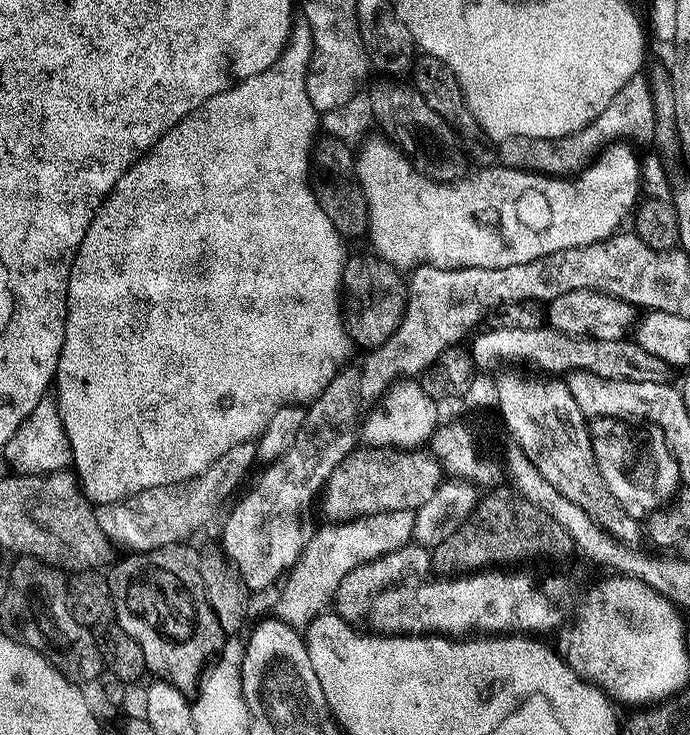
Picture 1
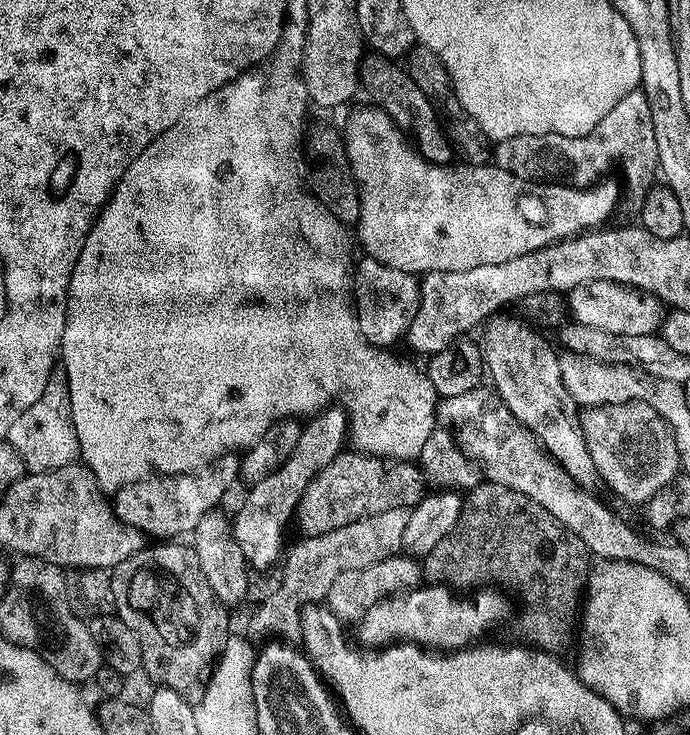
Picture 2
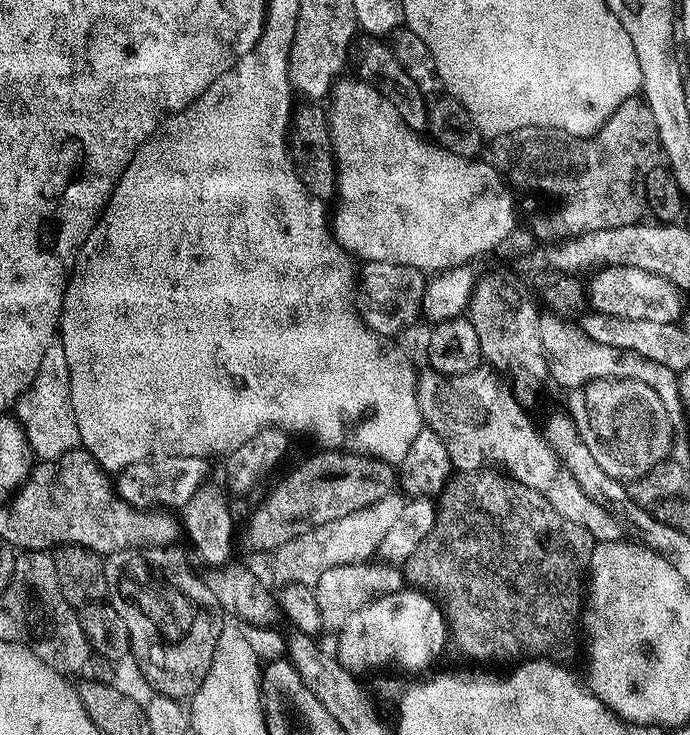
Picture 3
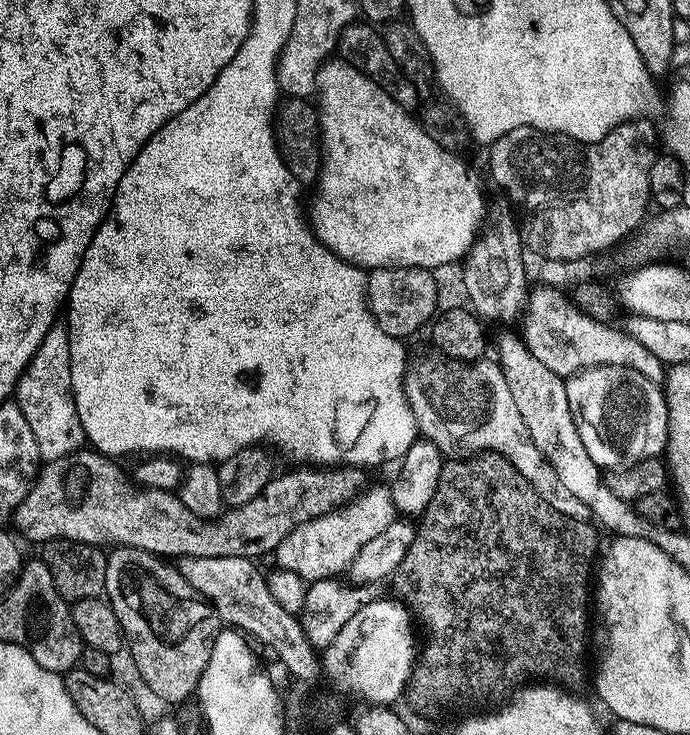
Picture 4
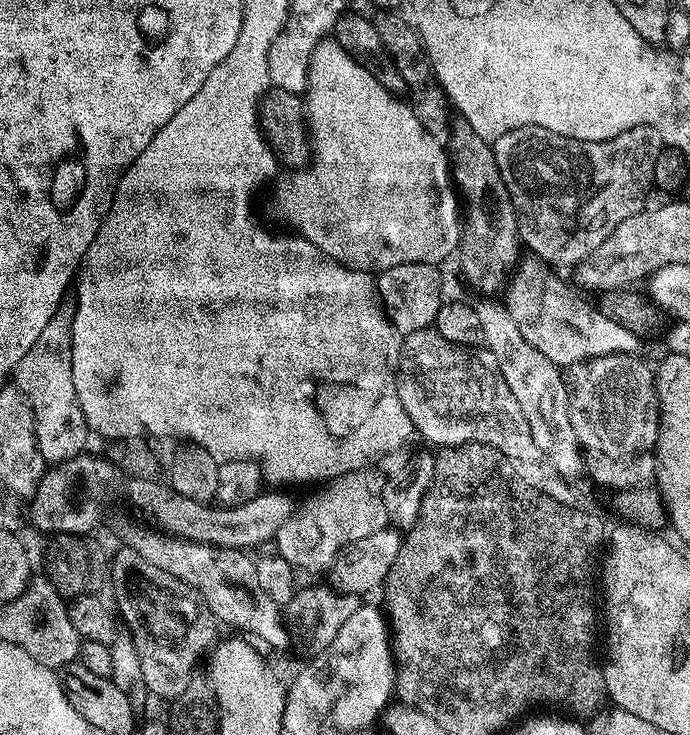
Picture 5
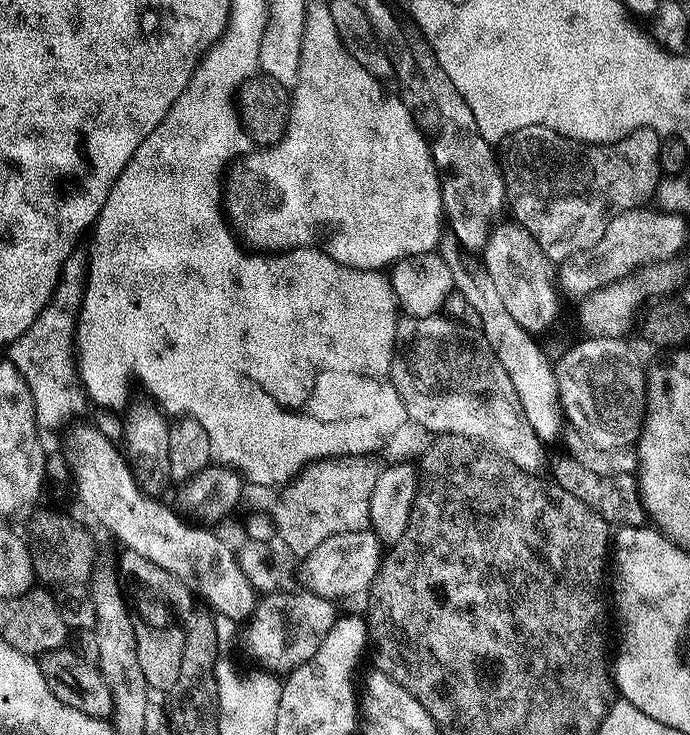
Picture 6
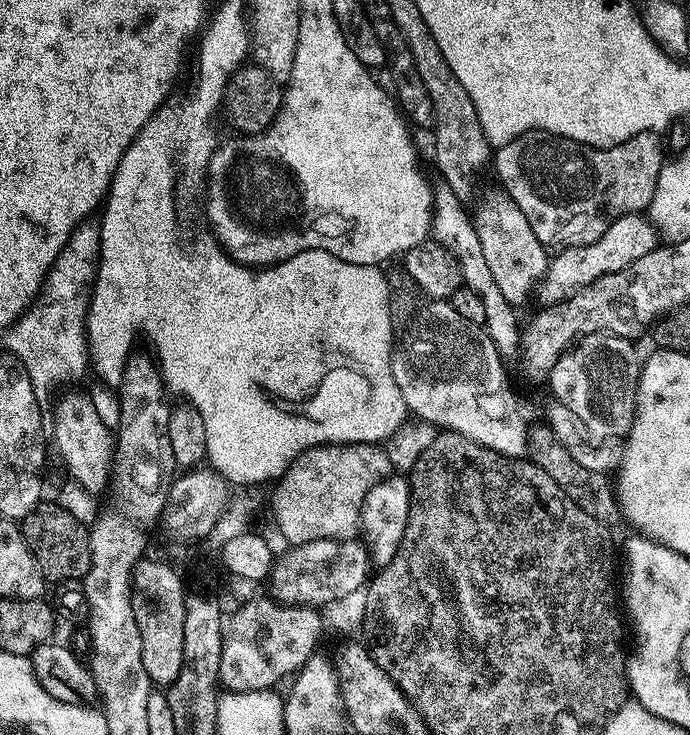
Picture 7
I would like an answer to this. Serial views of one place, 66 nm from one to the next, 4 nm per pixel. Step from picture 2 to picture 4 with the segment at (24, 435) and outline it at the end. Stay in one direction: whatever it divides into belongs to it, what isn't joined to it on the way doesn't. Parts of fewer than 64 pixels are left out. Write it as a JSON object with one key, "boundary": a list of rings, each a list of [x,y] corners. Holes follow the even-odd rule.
{"boundary":[[[63,323],[53,324],[46,338],[42,338],[15,386],[14,400],[26,414],[26,422],[30,422],[30,431],[34,433],[34,442],[38,442],[41,461],[57,460],[85,447],[84,427],[72,397],[70,338]]]}

